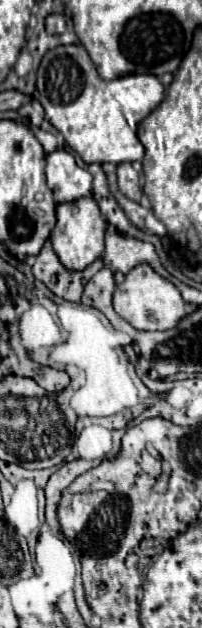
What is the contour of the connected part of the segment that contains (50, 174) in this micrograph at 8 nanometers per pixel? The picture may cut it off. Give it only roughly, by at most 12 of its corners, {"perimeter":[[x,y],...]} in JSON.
{"perimeter":[[47,154],[47,186],[57,204],[91,194],[91,176],[73,176],[75,156]]}

